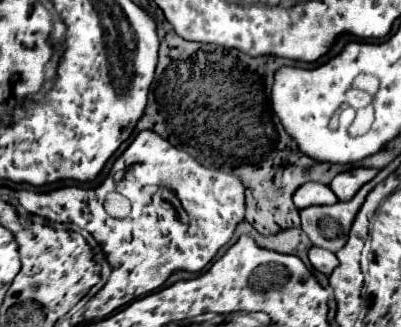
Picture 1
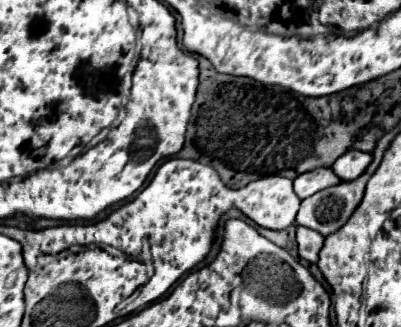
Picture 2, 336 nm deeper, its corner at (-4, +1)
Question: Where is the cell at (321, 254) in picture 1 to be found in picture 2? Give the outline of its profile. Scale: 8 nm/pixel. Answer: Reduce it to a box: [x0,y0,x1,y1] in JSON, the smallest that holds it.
[296,226,324,264]

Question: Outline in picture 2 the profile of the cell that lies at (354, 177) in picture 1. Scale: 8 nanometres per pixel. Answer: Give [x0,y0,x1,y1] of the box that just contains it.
[332,150,372,182]

